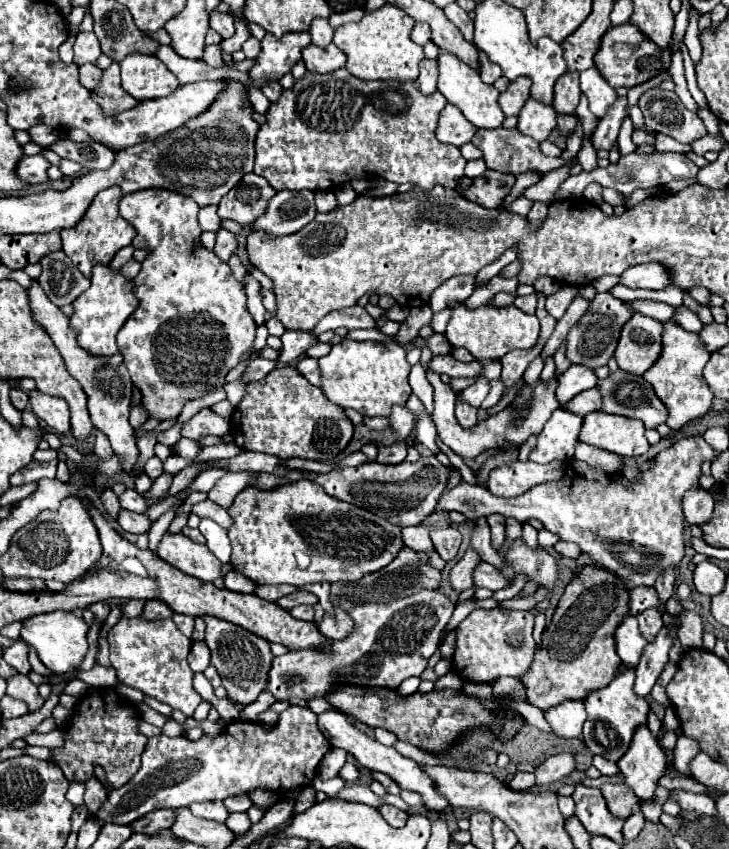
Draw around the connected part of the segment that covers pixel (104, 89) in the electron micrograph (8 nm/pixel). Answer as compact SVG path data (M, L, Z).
M112 62L102 72L102 78L100 78L98 86L92 90L92 98L100 106L104 116L116 116L124 110L132 110L138 104L120 86L120 64L118 62Z

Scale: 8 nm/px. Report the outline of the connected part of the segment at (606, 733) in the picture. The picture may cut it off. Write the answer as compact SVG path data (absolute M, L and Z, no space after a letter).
M634 670L626 672L626 676L616 676L608 686L592 692L584 700L588 712L588 720L584 724L584 742L594 756L602 756L610 762L618 762L630 748L636 728L648 724L650 706L644 698L634 694L632 686L634 686Z

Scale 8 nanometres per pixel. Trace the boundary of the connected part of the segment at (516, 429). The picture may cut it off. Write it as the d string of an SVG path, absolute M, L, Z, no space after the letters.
M428 370L426 376L428 376L430 384L434 386L434 414L432 414L432 420L436 424L438 436L454 454L458 454L464 460L476 458L476 456L480 456L486 450L498 450L506 442L516 446L516 448L520 448L532 434L538 434L544 428L546 420L552 416L552 412L556 408L560 408L560 402L556 398L558 376L554 374L554 378L548 380L548 382L538 380L534 388L530 384L526 384L522 394L514 398L514 402L510 404L508 410L502 410L502 412L498 412L494 416L488 416L486 420L478 422L474 428L464 430L464 428L460 428L460 424L458 424L458 420L454 416L454 390L440 380L440 374Z

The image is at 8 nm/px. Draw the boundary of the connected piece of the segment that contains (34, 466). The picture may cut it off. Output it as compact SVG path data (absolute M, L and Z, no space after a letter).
M58 458L46 460L46 462L32 460L30 464L26 464L26 468L18 470L18 472L14 472L14 476L10 476L10 484L12 486L20 486L20 484L42 480L42 478L54 478L56 476L56 468L58 468Z

